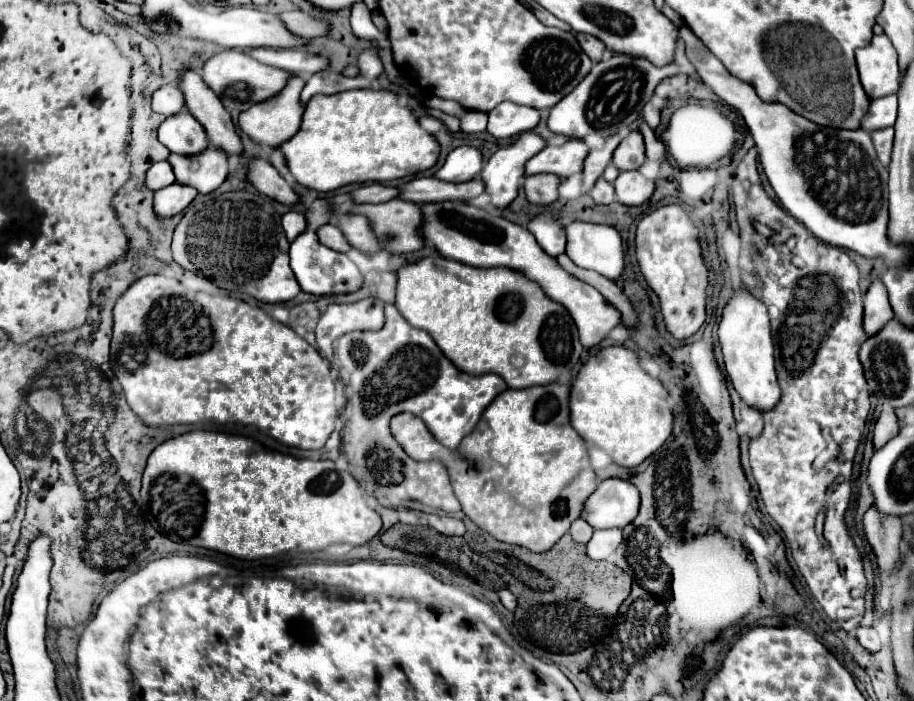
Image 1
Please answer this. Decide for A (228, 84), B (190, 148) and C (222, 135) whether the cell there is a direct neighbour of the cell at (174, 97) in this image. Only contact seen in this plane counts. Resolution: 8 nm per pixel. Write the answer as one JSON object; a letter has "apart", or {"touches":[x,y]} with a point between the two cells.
{"A":"apart","B":{"touches":[174,114]},"C":{"touches":[182,94]}}

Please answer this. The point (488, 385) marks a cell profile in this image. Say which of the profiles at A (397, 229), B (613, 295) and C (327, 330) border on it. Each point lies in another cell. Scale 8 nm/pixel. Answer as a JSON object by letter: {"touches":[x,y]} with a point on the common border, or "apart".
{"A":"apart","B":"apart","C":{"touches":[370,330]}}

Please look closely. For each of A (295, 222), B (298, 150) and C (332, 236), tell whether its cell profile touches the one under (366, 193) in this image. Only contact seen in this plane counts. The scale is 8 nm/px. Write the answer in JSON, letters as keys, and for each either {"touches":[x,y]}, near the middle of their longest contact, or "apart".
{"A":"apart","B":{"touches":[373,181]},"C":"apart"}

